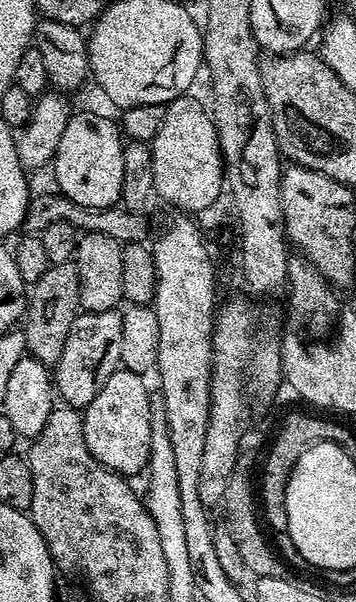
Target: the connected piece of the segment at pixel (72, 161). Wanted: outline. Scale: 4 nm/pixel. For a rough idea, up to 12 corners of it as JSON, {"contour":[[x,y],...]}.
{"contour":[[77,113],[51,162],[79,207],[120,202],[126,142],[118,122]]}

